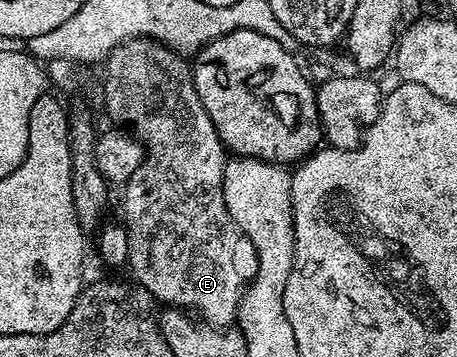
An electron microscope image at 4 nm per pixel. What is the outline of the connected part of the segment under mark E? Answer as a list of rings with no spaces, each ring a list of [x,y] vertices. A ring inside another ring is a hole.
[[[129,38],[128,41],[121,42],[119,46],[116,46],[112,53],[108,55],[106,59],[107,66],[108,71],[104,74],[104,106],[108,109],[109,116],[116,121],[113,123],[117,127],[123,128],[144,145],[144,159],[138,168],[138,172],[134,172],[134,176],[130,176],[130,180],[123,183],[122,186],[122,190],[124,190],[125,218],[123,221],[126,223],[128,232],[127,269],[132,269],[133,276],[131,275],[131,277],[139,285],[145,286],[157,303],[167,304],[172,308],[187,308],[189,311],[199,315],[207,325],[213,328],[231,327],[238,318],[240,299],[244,297],[244,291],[248,289],[252,279],[256,277],[258,272],[258,256],[256,255],[254,244],[249,238],[241,235],[236,222],[226,208],[226,200],[224,199],[226,147],[220,141],[218,132],[214,128],[206,108],[202,108],[202,100],[198,100],[198,92],[192,83],[192,67],[189,59],[183,54],[177,54],[169,46],[163,46],[154,38]]]

